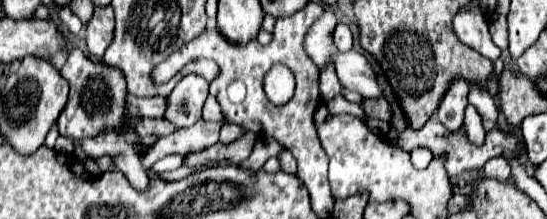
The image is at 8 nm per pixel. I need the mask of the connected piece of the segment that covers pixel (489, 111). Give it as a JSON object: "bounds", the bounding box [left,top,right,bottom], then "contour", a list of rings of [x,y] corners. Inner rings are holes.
{"bounds":[469,86,499,132],"contour":[[[471,86],[471,92],[469,92],[469,104],[473,104],[483,120],[483,128],[485,132],[493,130],[493,126],[497,126],[497,118],[499,118],[499,112],[497,112],[497,106],[495,106],[495,100],[493,96],[481,88],[481,86]]]}

